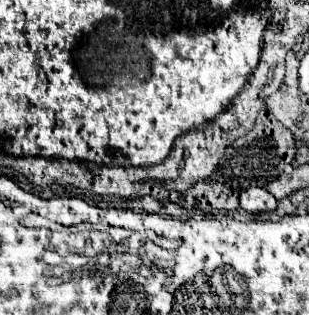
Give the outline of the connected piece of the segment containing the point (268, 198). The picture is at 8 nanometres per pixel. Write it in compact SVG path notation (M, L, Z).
M250 187L250 189L242 191L242 195L240 195L240 207L250 213L274 211L276 205L278 205L278 201L274 199L274 195L270 195L266 189L260 189L260 187Z

